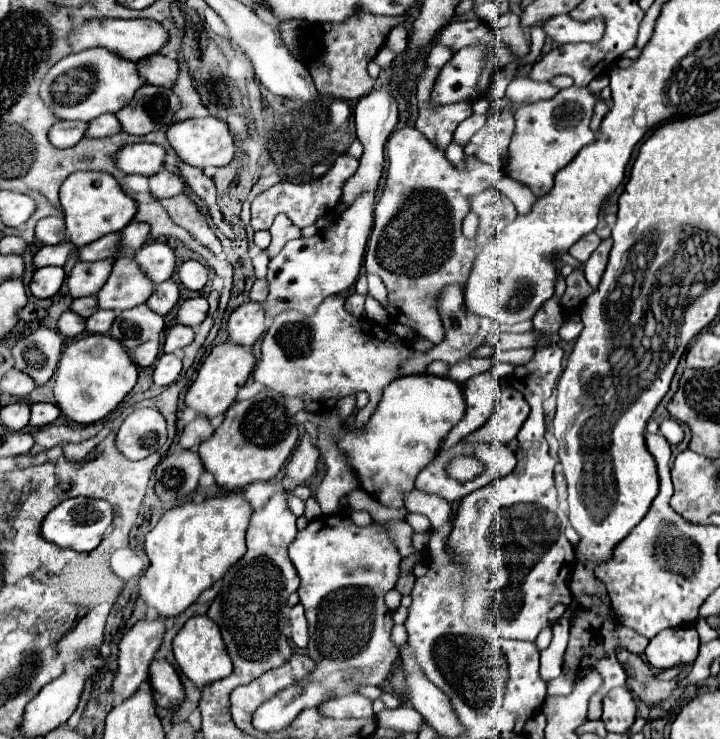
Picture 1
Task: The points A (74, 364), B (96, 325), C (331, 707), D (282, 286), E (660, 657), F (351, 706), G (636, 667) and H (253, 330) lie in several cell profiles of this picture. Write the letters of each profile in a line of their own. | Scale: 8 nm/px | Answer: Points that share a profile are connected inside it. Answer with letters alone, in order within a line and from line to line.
A
B
C F
D
E
G
H

